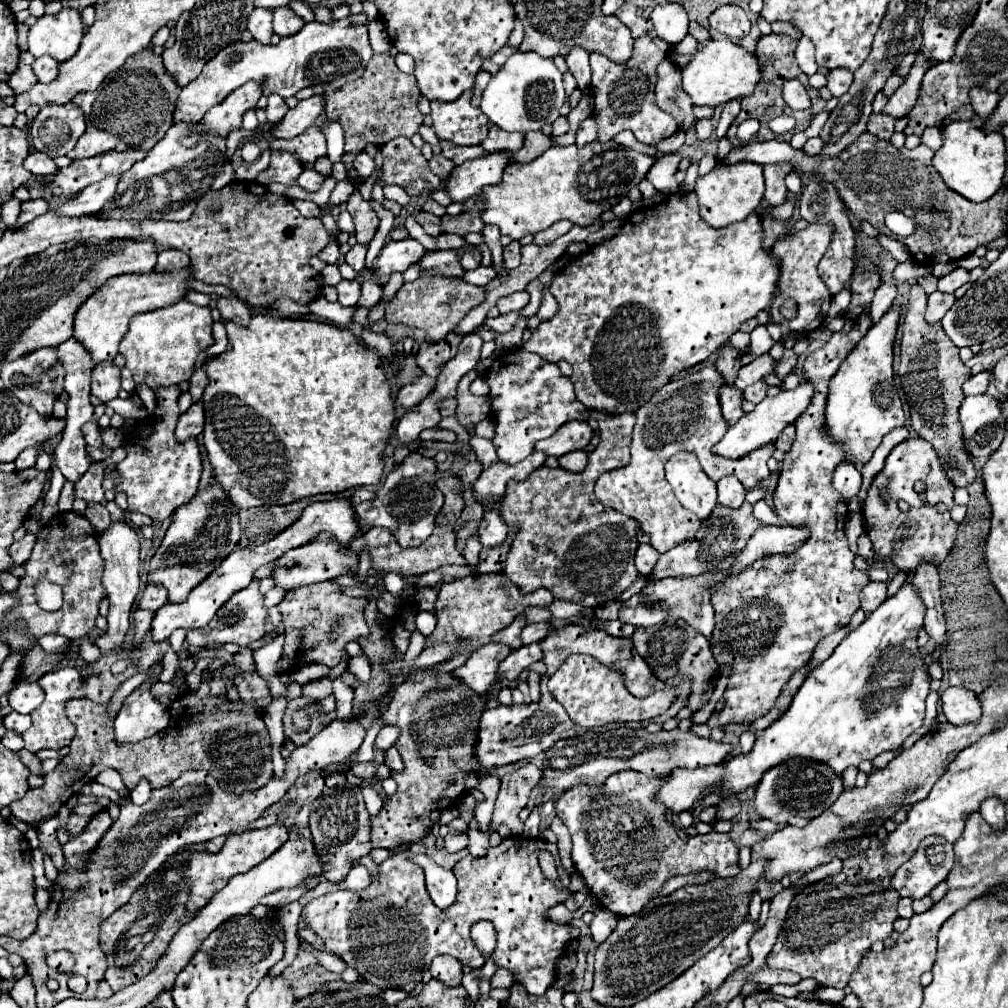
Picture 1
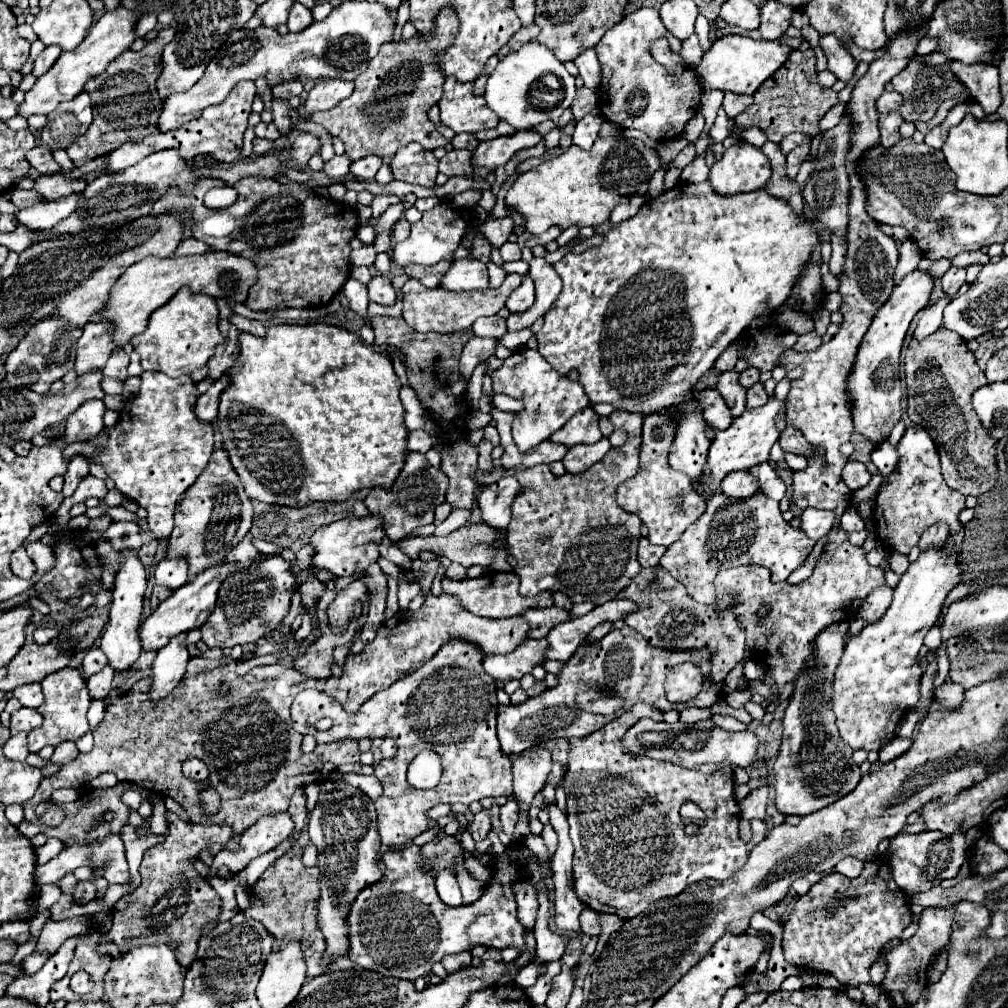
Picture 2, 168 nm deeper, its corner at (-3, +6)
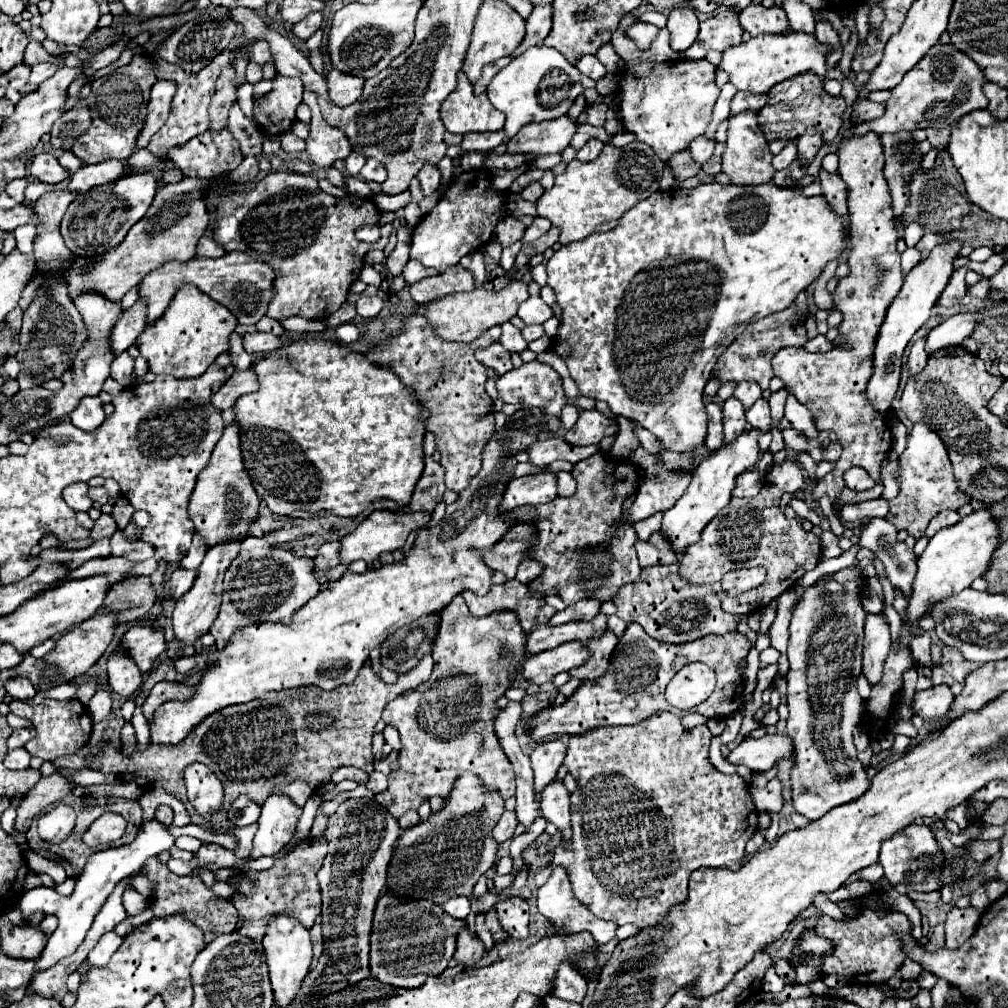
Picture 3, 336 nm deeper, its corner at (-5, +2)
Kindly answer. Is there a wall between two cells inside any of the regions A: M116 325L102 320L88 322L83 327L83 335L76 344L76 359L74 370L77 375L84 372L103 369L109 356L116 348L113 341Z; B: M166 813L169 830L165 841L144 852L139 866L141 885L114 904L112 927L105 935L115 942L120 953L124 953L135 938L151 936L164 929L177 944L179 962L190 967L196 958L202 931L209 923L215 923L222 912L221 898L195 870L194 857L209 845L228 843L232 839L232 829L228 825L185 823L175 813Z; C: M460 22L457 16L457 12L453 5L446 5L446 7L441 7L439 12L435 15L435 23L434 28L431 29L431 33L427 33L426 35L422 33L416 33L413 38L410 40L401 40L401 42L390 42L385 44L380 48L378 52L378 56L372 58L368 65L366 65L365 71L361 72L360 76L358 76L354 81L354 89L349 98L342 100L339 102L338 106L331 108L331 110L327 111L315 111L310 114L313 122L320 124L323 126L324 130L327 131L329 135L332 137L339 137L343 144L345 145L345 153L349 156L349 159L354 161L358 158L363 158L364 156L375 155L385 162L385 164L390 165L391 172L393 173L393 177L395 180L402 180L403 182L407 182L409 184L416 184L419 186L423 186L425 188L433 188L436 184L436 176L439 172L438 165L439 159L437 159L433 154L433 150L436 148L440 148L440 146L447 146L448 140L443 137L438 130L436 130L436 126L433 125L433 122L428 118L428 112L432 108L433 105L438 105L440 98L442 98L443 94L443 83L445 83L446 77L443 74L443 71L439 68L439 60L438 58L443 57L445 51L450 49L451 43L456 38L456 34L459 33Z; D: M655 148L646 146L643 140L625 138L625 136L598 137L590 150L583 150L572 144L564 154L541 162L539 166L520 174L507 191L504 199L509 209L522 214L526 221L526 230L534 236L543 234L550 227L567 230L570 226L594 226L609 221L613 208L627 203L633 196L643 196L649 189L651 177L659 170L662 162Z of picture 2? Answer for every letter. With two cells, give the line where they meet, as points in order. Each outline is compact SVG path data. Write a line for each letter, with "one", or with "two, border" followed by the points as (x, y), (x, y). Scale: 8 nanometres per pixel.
A: one
B: one
C: two, border (432, 151), (425, 149), (417, 142), (409, 142), (403, 145), (391, 157), (390, 164)
D: one

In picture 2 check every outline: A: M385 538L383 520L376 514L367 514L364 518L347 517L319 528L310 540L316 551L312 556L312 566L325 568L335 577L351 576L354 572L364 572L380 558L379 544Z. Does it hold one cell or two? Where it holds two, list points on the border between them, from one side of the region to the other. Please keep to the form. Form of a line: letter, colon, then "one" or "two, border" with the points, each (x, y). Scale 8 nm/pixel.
A: one

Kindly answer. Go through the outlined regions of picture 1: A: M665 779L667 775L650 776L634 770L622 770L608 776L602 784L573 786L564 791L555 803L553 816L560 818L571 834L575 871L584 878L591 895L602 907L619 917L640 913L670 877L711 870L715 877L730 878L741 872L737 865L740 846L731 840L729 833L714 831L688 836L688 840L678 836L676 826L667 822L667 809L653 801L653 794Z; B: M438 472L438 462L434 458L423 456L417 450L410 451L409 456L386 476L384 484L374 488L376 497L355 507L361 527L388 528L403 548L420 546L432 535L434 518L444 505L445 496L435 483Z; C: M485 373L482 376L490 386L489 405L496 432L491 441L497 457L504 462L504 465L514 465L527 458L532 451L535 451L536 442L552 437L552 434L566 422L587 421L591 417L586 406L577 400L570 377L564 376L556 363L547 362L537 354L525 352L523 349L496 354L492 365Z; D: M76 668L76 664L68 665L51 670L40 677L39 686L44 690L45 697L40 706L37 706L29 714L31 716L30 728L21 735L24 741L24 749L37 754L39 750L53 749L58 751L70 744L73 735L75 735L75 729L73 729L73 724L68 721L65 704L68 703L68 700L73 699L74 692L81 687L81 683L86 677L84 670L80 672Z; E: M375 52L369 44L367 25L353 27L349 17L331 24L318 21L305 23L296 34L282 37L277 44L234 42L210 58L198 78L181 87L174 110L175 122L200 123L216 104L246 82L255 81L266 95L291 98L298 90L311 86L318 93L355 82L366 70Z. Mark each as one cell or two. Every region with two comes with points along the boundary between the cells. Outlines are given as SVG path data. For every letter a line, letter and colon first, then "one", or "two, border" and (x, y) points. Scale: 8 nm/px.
A: one
B: one
C: one
D: one
E: one

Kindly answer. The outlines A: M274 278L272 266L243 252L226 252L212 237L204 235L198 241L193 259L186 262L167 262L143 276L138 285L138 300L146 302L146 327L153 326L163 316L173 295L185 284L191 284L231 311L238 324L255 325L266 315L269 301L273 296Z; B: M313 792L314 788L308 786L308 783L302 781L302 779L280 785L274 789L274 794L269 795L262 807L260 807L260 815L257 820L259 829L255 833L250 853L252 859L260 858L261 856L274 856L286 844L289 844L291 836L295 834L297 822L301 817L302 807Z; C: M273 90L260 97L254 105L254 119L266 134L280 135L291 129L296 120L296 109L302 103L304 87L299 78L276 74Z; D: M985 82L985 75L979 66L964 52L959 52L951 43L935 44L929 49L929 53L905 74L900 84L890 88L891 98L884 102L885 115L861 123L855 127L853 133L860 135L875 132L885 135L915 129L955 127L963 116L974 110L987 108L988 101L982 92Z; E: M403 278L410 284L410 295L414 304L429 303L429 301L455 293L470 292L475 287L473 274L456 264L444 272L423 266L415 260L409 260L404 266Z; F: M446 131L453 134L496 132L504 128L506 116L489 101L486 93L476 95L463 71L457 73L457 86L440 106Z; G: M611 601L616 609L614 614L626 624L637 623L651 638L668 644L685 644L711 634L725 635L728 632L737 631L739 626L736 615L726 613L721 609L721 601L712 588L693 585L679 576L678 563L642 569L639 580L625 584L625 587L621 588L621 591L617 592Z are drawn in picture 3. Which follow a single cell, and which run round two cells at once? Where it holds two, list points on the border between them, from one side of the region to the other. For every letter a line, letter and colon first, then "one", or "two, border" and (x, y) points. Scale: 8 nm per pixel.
A: two, border (226, 252), (220, 256), (195, 257)
B: two, border (274, 794), (282, 793), (288, 795), (301, 807)
C: one
D: one
E: two, border (438, 273), (428, 275), (410, 284)
F: one
G: one

